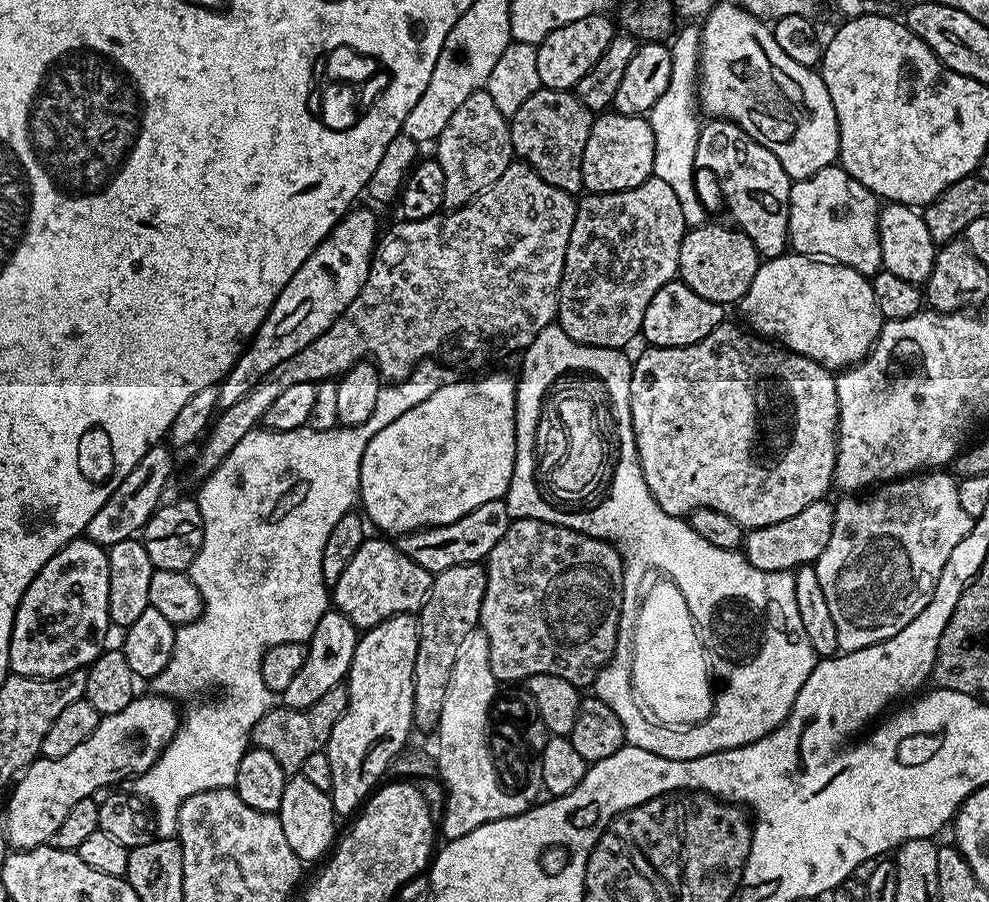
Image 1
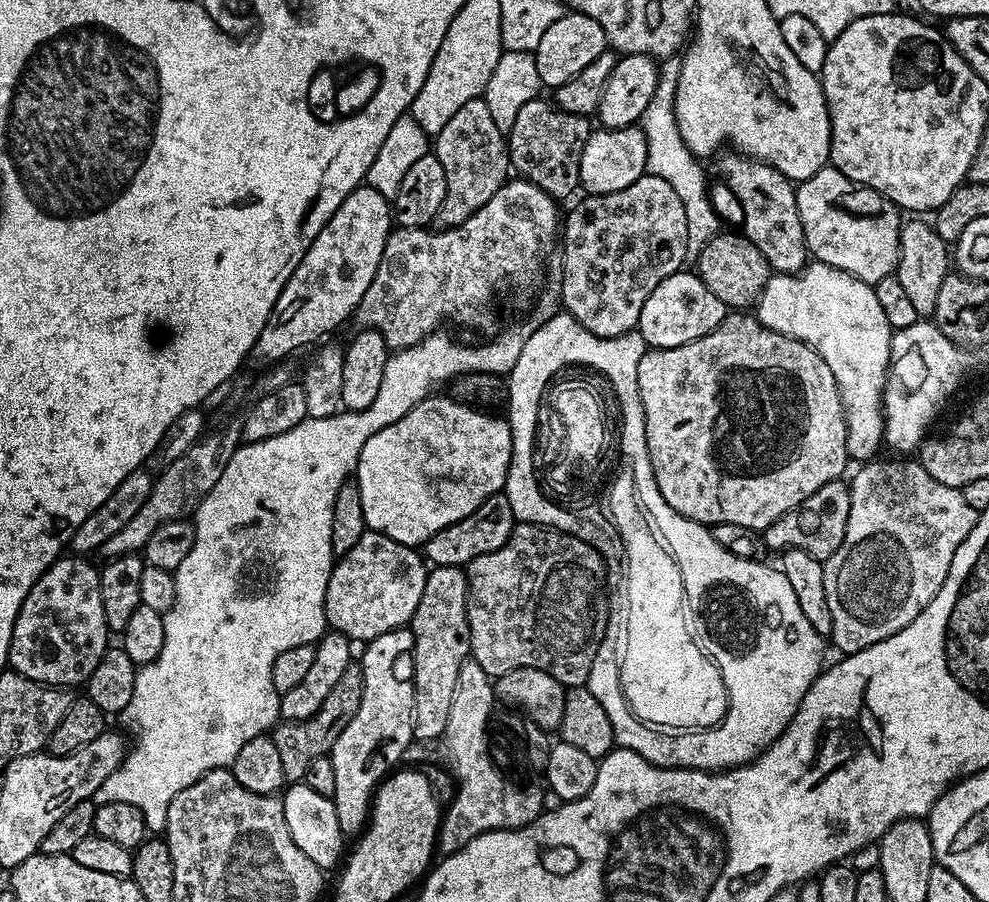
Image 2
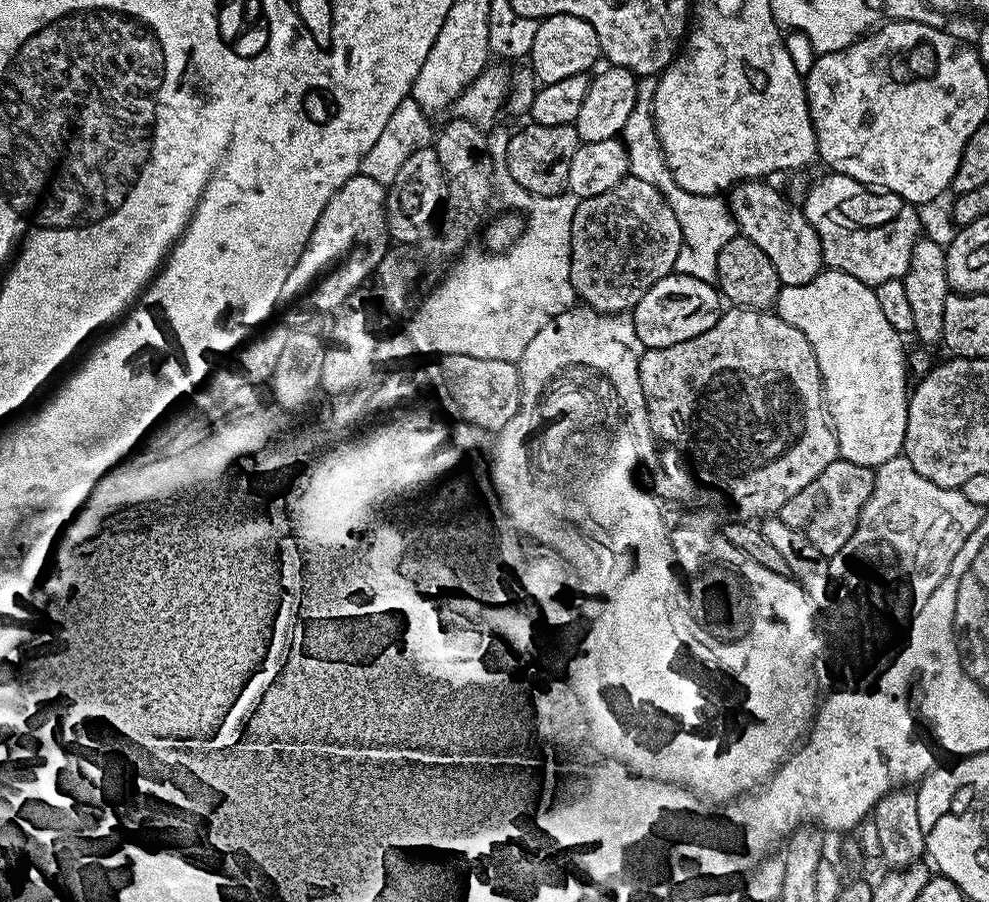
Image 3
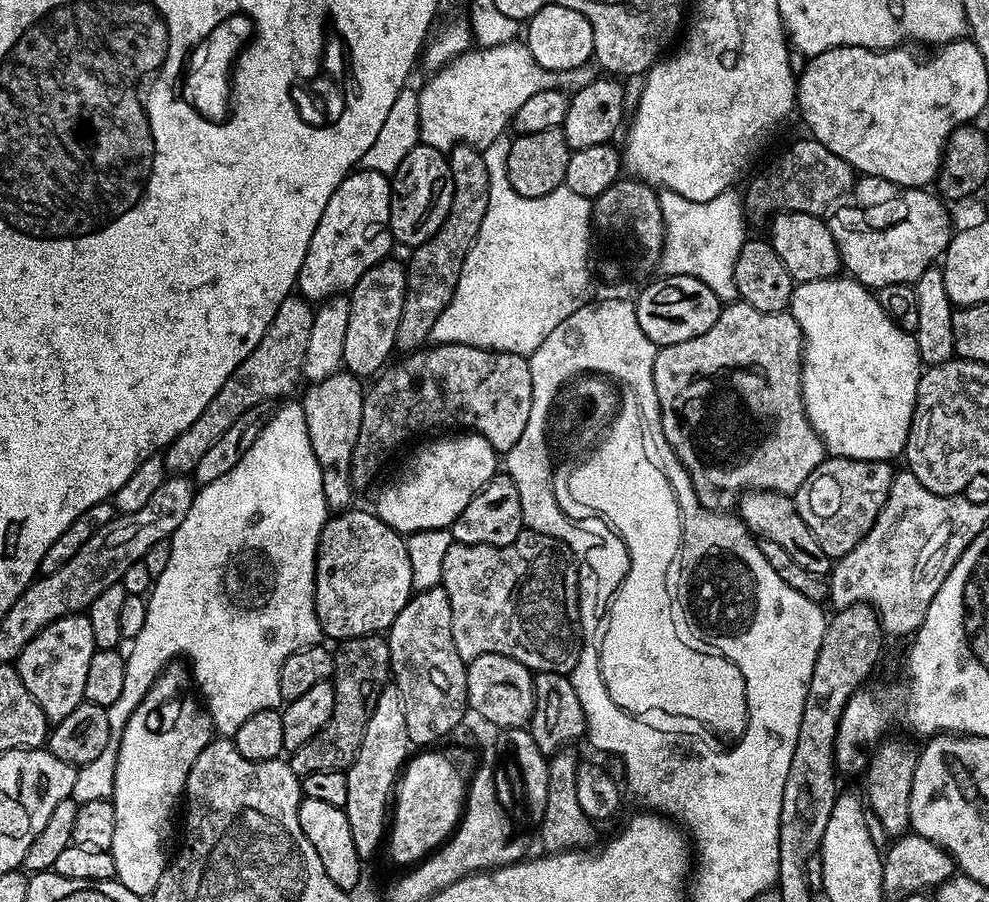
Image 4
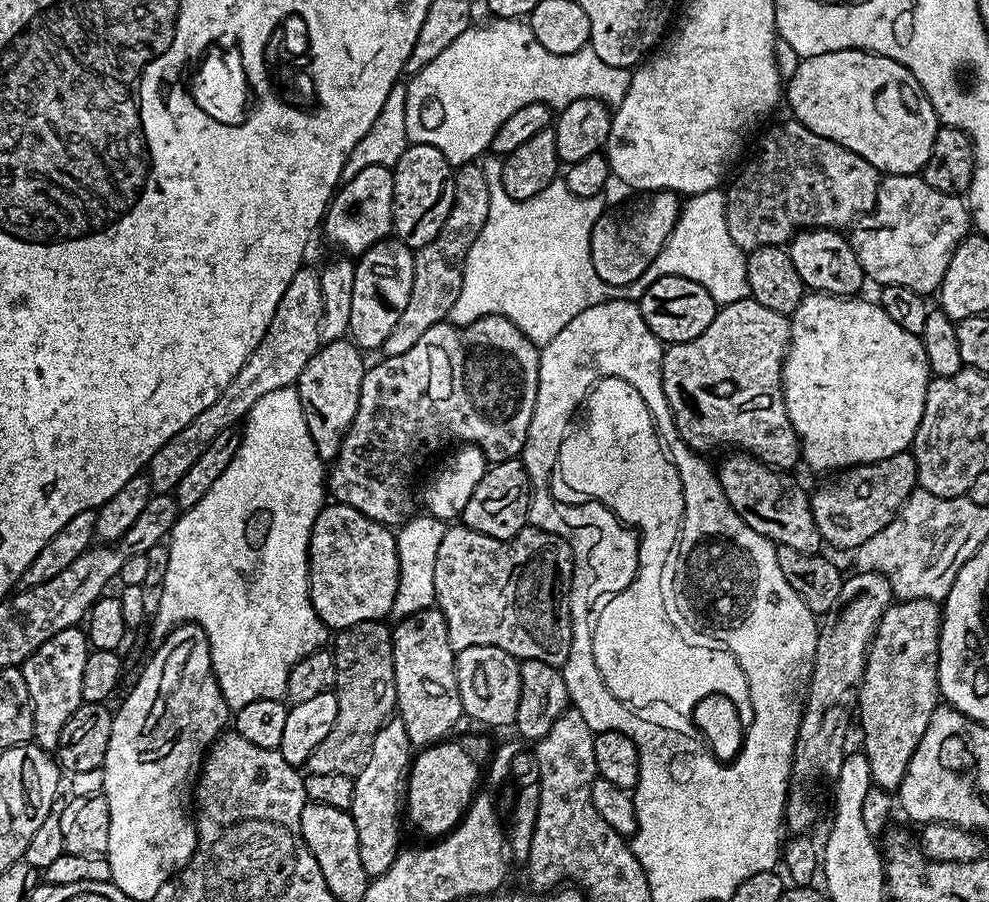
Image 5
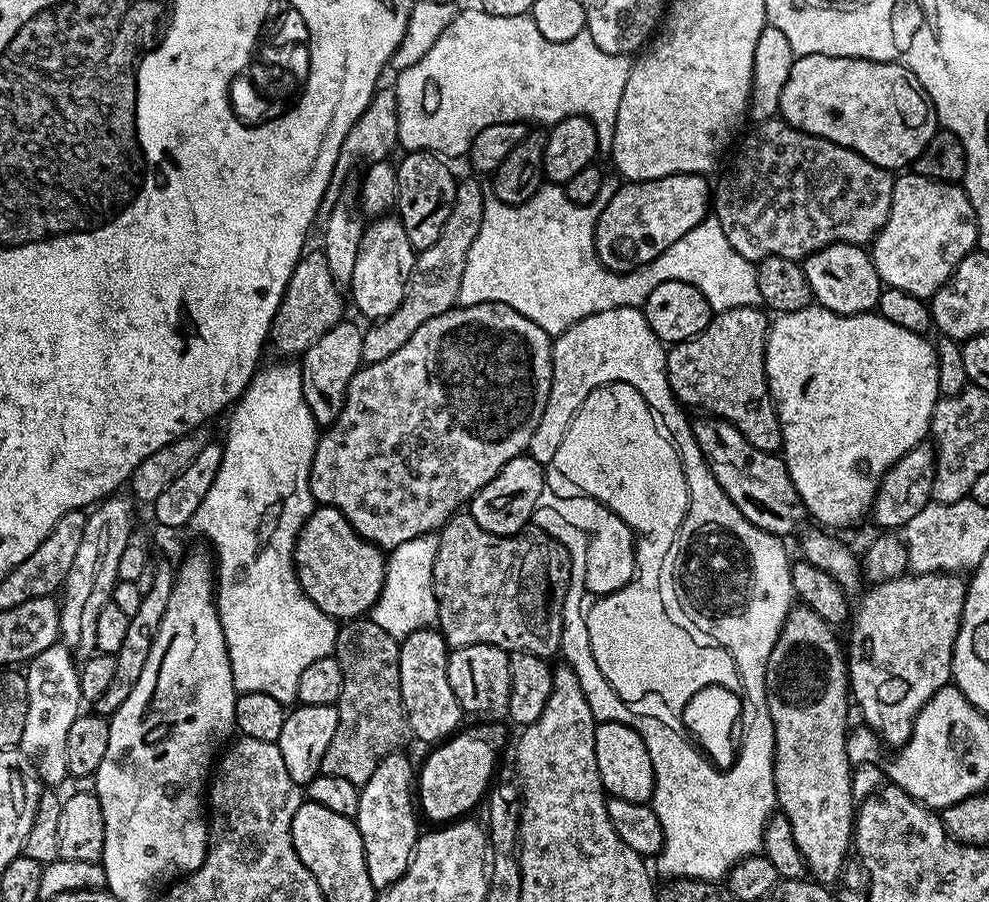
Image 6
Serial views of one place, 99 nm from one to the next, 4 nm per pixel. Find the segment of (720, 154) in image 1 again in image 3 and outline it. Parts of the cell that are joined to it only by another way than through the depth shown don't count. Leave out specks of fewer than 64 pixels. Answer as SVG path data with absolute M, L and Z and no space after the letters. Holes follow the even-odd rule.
M763 179L746 180L731 189L730 207L736 218L739 231L770 262L774 262L774 270L778 270L778 278L783 286L802 286L810 282L820 272L825 271L822 242L804 217L804 209L799 203L791 204L776 188L771 188Z

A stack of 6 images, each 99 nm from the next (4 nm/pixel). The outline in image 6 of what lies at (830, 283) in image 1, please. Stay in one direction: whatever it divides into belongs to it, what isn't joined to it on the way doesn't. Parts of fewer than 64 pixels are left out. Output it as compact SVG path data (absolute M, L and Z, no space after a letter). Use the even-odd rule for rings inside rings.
M813 306L806 310L785 312L771 321L764 361L766 362L768 393L772 395L772 400L776 403L776 413L780 419L784 443L782 449L784 464L790 470L790 478L802 498L807 515L811 519L813 516L816 519L813 521L832 530L848 528L851 524L858 523L863 516L867 517L871 513L876 488L884 474L890 470L890 466L894 466L894 462L898 462L902 454L906 454L914 445L921 443L929 435L932 426L932 411L936 401L941 397L938 386L938 358L933 341L928 336L919 336L910 330L902 330L902 326L894 326L894 322L886 322L886 318L882 318L875 311L843 316L828 308Z

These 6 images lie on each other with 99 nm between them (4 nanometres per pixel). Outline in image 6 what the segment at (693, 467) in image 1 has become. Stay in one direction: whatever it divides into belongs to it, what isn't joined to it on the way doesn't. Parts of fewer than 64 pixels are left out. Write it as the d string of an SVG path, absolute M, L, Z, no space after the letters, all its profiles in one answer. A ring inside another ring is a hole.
M763 307L731 308L725 312L717 312L712 321L694 338L684 340L680 344L671 345L668 354L668 381L677 400L689 409L701 408L701 413L715 416L730 422L758 450L779 453L783 449L780 419L776 413L776 403L768 393L766 378L766 342L770 316Z

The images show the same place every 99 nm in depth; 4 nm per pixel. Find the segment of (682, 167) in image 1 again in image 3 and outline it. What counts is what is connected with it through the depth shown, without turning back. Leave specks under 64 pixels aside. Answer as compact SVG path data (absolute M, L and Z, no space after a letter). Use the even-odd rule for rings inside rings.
M655 76L639 77L638 98L634 102L634 110L630 110L630 118L626 118L626 126L622 133L624 147L633 153L640 152L644 160L648 160L646 178L668 198L674 214L678 218L678 226L682 226L682 250L678 250L675 271L681 276L698 278L702 282L712 284L716 279L718 262L722 254L722 246L730 242L737 234L736 218L732 215L729 201L723 195L699 196L686 192L681 188L667 161L664 151L660 149L660 139L656 133L656 119L654 118L654 94L656 93Z

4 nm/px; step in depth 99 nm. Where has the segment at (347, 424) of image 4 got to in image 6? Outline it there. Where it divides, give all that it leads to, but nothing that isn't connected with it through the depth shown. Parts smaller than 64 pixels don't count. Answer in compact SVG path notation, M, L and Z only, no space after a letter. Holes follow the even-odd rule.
M345 318L336 324L314 346L310 346L299 357L298 363L302 374L302 394L306 398L306 406L310 406L310 414L314 414L317 425L333 424L342 414L342 406L346 402L346 390L350 386L350 378L364 364L362 346L364 345L364 328L351 324Z

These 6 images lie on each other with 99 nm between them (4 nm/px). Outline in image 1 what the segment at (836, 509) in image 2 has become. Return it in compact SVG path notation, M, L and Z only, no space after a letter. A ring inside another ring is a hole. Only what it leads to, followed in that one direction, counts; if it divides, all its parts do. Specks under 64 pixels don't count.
M825 498L810 502L806 510L798 510L794 518L785 518L783 522L774 522L770 526L751 529L744 537L742 551L744 557L758 570L767 572L792 572L803 564L815 565L817 558L826 550L830 534L834 534L833 501Z

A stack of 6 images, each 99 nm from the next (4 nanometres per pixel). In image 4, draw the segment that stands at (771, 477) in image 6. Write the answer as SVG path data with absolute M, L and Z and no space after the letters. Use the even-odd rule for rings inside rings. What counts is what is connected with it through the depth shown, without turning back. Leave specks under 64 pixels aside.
M745 491L738 501L738 515L753 536L760 540L778 542L803 570L823 578L831 573L834 567L833 557L828 556L822 546L818 546L818 538L814 538L810 526L802 522L802 514L798 514L795 499L791 495L782 492Z

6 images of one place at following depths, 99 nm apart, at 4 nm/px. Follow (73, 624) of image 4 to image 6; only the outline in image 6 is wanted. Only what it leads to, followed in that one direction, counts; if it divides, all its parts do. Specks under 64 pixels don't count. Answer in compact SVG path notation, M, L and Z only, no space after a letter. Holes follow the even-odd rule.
M62 642L51 644L26 664L26 686L28 687L28 709L26 727L22 730L19 749L25 752L36 766L41 781L48 786L69 779L66 766L66 737L70 726L82 714L80 698L80 669L72 651Z

